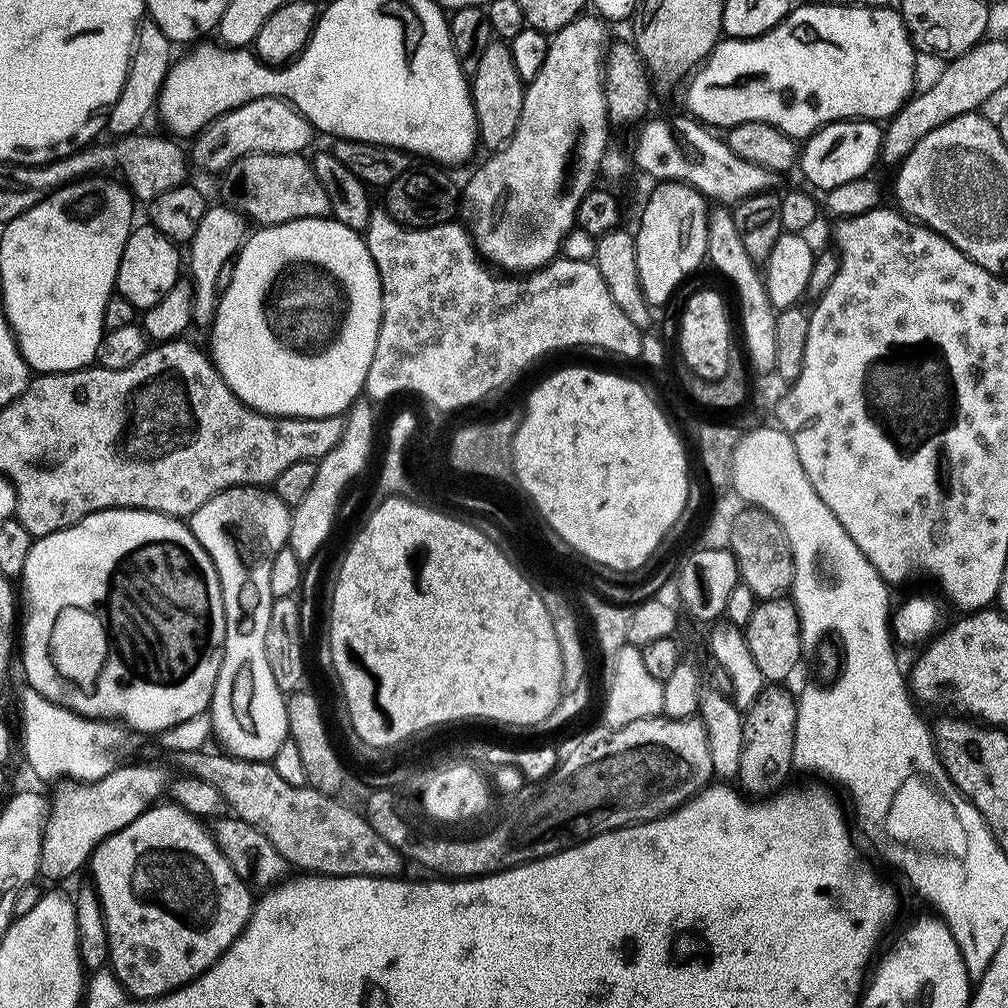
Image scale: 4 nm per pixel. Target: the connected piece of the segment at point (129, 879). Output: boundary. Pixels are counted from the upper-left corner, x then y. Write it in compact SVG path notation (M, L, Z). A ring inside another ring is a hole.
M171 802L157 803L145 810L138 818L134 818L134 822L130 822L130 826L122 826L122 830L106 837L92 851L91 868L93 880L91 883L94 885L97 898L100 899L100 909L104 915L104 925L108 935L108 964L112 973L118 978L118 982L123 986L125 993L134 1000L153 1000L159 996L165 996L178 990L183 984L188 984L194 978L198 978L214 962L218 962L221 954L240 937L252 916L253 889L245 884L242 878L238 878L234 866L230 866L230 862L226 860L226 854L222 854L211 831L206 827L205 821L191 816L186 810L182 810L177 804Z

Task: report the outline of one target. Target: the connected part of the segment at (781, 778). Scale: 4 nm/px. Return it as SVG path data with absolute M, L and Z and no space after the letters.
M784 686L765 687L761 695L746 710L743 717L741 764L738 773L738 784L749 797L767 798L779 793L785 787L788 775L794 772L794 734L796 733L796 702L797 697L791 696Z

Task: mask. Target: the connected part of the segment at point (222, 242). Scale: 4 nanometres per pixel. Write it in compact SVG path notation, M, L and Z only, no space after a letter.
M213 203L206 214L202 214L202 222L198 222L198 230L194 230L194 238L186 248L186 272L192 286L192 319L197 325L211 325L212 317L216 315L220 271L229 267L230 261L244 247L244 241L250 232L241 213L235 208L229 208L227 203L219 203Z

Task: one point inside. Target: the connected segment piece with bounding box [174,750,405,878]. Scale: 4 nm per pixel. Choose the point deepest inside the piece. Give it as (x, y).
(312, 831)

